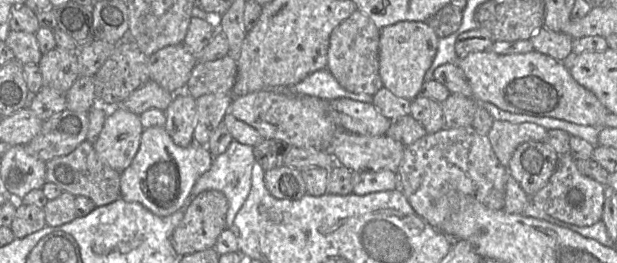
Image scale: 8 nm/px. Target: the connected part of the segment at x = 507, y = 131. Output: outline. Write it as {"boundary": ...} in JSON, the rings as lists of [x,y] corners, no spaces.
{"boundary":[[[494,120],[487,135],[500,163],[507,167],[516,148],[524,142],[541,141],[547,136],[547,129],[533,123],[513,124]]]}

